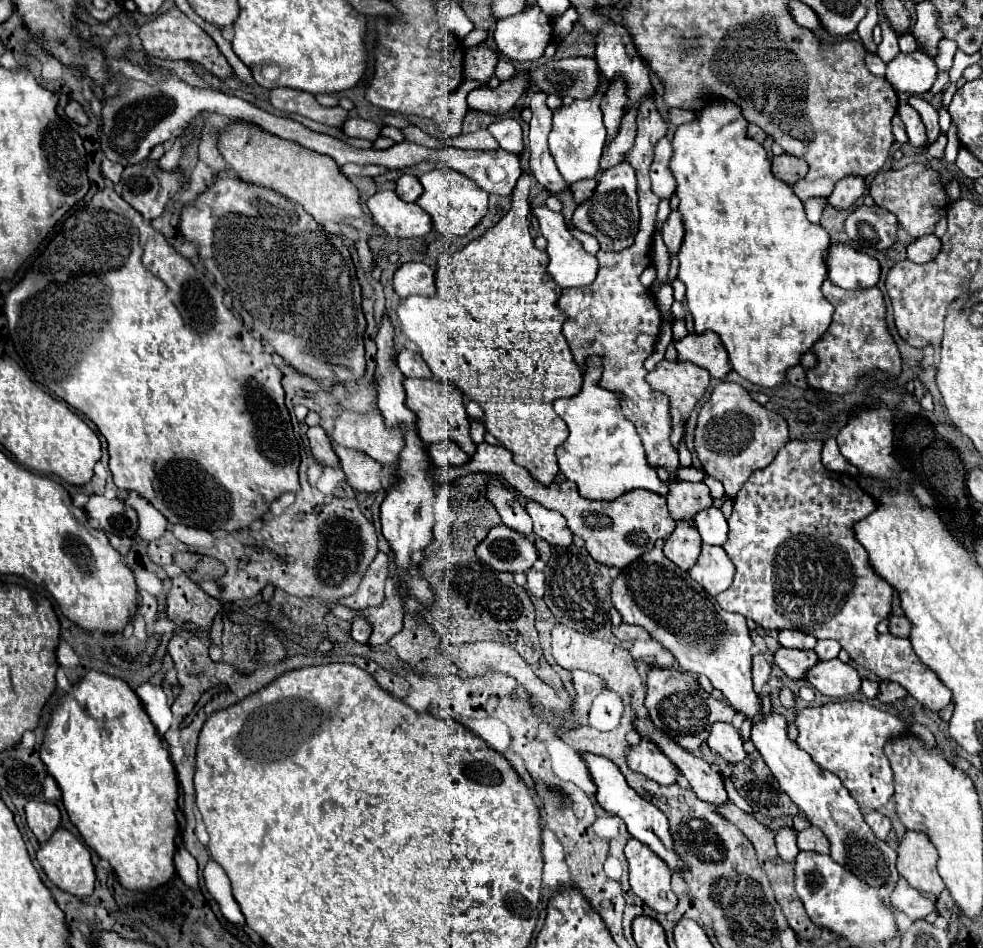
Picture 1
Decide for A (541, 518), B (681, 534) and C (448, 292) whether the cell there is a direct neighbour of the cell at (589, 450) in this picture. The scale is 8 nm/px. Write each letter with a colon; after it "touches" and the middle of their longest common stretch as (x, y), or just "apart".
A: apart
B: apart
C: touches (564, 420)

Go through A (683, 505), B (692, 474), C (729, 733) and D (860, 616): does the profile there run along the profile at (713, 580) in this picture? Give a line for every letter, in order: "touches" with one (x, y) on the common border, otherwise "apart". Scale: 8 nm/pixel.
A: apart
B: apart
C: apart
D: touches (734, 567)

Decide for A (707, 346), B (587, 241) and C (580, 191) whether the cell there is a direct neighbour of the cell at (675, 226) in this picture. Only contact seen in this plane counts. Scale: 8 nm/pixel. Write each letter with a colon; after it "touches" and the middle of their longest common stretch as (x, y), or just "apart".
A: apart
B: apart
C: apart

